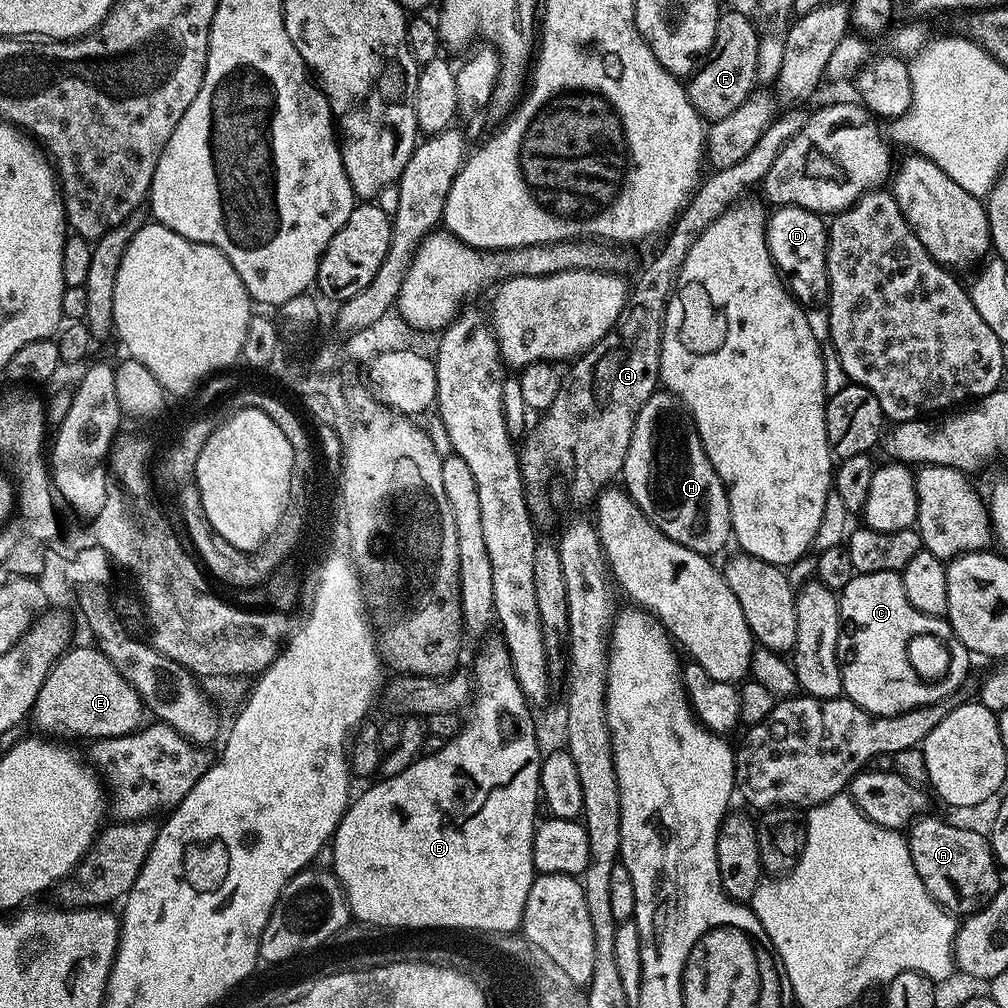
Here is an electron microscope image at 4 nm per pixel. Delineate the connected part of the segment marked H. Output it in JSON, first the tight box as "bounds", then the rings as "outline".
{"bounds":[622,391,733,557],"outline":[[[667,391],[653,392],[638,414],[630,438],[630,450],[626,454],[622,473],[623,480],[625,484],[623,487],[632,497],[632,501],[643,510],[644,517],[674,542],[678,542],[698,554],[711,557],[712,552],[718,551],[733,535],[728,490],[718,478],[718,474],[702,446],[700,436],[696,433],[696,425],[686,415],[680,401]]]}

